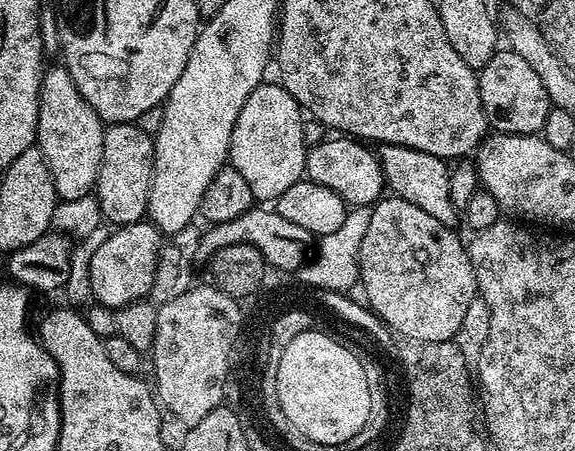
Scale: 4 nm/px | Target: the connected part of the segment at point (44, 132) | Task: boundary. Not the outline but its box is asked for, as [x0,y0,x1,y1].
[36,64,106,201]

